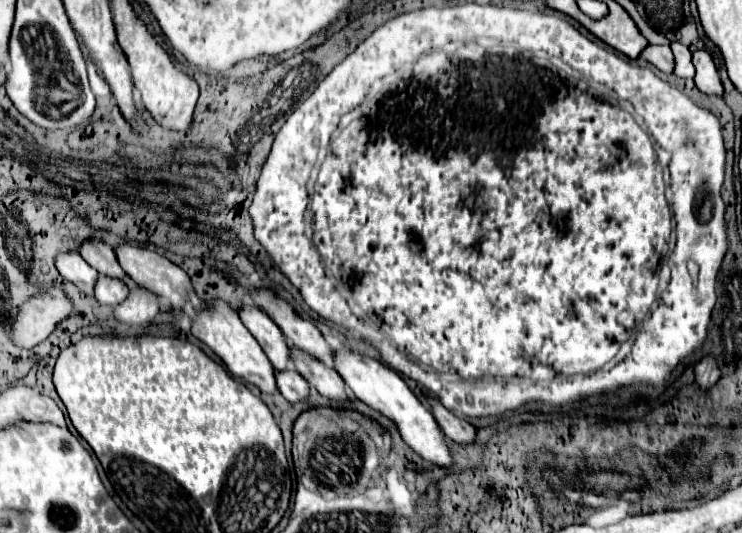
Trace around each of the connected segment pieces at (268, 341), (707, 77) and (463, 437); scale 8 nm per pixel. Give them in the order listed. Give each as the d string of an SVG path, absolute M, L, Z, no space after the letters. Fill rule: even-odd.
M244 307L240 311L240 319L246 325L246 329L254 335L254 339L260 343L262 351L266 353L266 357L270 359L276 371L294 369L294 361L292 361L286 337L264 311L256 307Z
M696 51L692 55L692 63L696 67L696 77L694 77L696 87L702 93L706 93L706 95L718 95L718 97L722 97L724 87L720 83L720 77L718 77L718 71L716 71L716 65L714 65L710 53Z
M430 401L430 405L432 405L432 411L434 411L438 425L442 427L442 431L448 439L456 441L458 445L468 445L468 443L476 441L476 429L468 421L458 419L454 413L444 409L438 401Z

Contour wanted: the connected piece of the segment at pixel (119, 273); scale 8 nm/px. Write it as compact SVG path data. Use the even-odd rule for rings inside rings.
M86 241L82 243L82 249L80 249L82 257L86 259L86 263L90 267L94 267L100 275L106 275L106 277L112 277L112 279L122 279L130 291L138 289L138 285L122 271L122 267L118 265L118 259L114 255L114 251L106 245L106 243L100 243L100 241Z

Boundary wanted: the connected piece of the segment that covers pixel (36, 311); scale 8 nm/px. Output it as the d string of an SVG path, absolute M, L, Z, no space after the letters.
M50 287L20 309L12 325L14 341L22 347L34 347L44 341L54 331L54 327L70 313L72 303L64 297L64 291L58 287Z

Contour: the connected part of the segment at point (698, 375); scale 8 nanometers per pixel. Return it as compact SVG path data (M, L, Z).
M706 357L700 363L696 363L696 367L694 367L694 383L696 383L696 387L700 391L712 389L718 383L718 379L720 379L720 371L718 371L712 357Z

